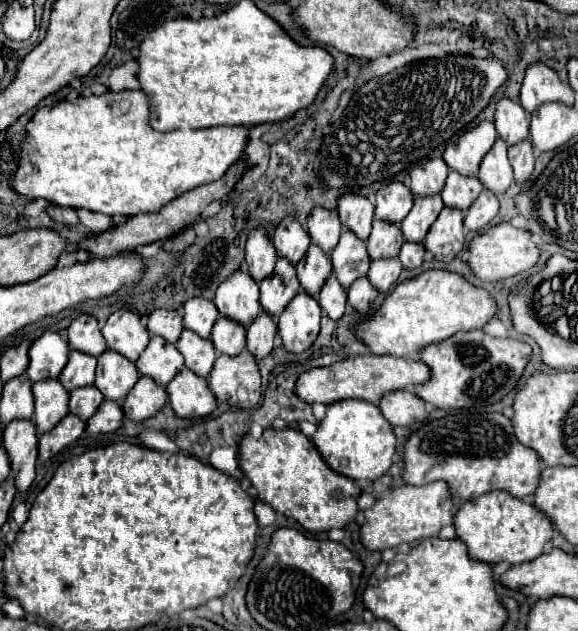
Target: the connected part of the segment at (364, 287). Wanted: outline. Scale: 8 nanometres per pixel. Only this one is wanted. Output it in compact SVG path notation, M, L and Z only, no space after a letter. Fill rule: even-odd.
M360 277L348 287L348 303L360 315L366 315L370 311L370 305L372 305L376 295L378 295L378 291L376 291L376 287L372 287L368 277Z

